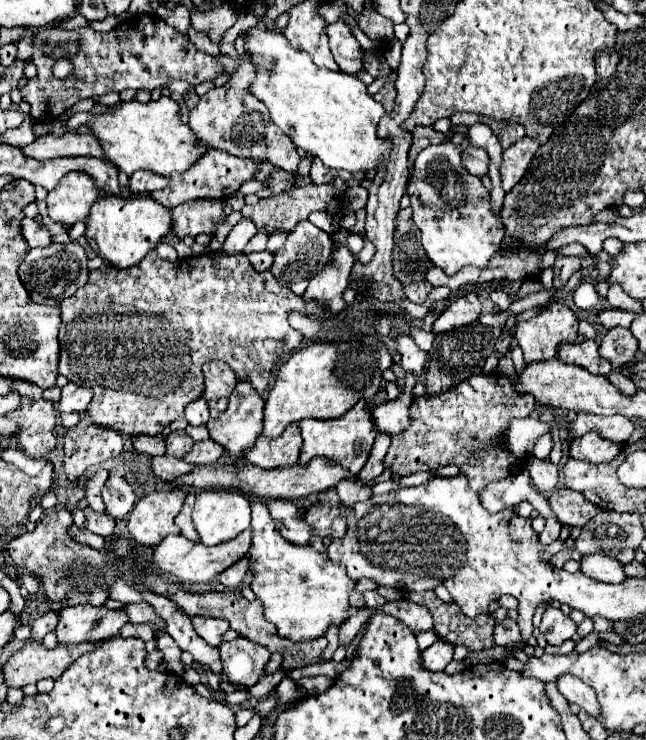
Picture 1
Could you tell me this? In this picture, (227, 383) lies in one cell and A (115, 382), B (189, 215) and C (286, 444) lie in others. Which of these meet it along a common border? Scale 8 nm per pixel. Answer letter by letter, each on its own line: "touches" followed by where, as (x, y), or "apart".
A: touches (204, 386)
B: apart
C: apart

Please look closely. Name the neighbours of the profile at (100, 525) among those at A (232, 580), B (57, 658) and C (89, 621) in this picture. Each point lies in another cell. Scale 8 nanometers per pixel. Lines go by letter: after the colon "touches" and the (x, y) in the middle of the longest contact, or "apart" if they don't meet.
A: apart
B: apart
C: apart

